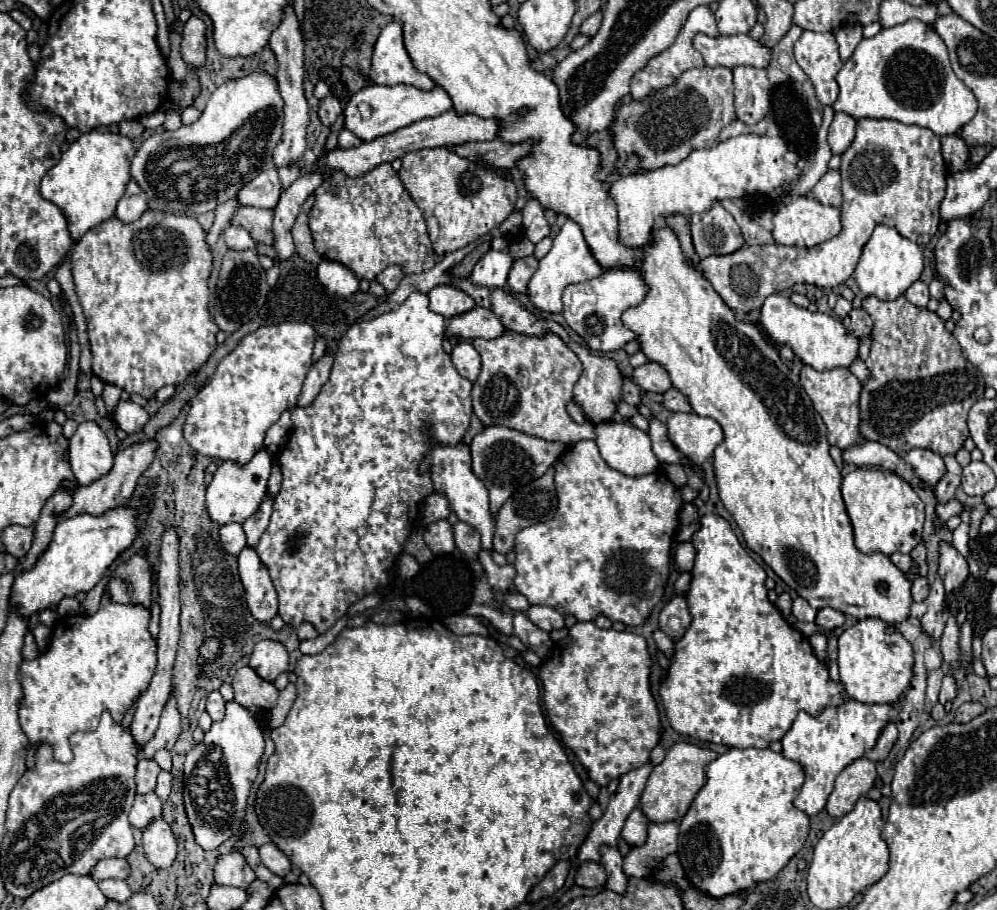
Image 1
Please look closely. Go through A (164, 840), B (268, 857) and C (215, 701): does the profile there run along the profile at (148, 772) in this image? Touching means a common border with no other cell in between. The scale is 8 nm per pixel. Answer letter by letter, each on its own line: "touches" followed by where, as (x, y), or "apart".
A: apart
B: apart
C: apart

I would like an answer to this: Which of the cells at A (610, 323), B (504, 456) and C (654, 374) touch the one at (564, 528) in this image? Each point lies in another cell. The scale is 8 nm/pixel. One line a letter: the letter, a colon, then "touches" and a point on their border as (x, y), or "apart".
A: apart
B: touches (560, 456)
C: apart

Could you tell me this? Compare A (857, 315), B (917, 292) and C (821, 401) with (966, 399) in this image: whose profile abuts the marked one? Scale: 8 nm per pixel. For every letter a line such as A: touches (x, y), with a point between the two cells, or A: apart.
A: touches (870, 317)
B: touches (913, 303)
C: touches (859, 413)

